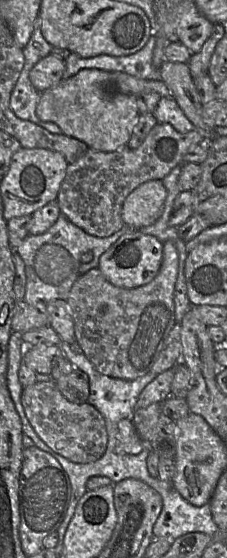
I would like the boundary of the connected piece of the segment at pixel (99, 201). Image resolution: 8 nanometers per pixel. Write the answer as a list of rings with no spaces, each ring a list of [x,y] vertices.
[[[158,122],[135,149],[127,145],[111,152],[88,148],[82,157],[67,166],[56,198],[60,212],[86,233],[108,237],[124,226],[122,206],[135,188],[149,180],[162,180],[174,167],[183,163],[190,146],[206,141],[196,129],[180,133],[170,124]]]

